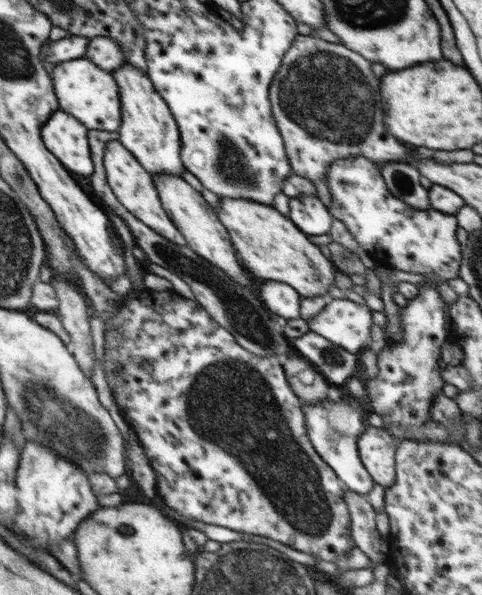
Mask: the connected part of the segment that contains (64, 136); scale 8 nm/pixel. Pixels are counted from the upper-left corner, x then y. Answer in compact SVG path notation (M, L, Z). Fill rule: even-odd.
M61 109L57 110L43 124L41 137L47 149L73 173L90 176L94 163L87 143L87 127L75 116Z

